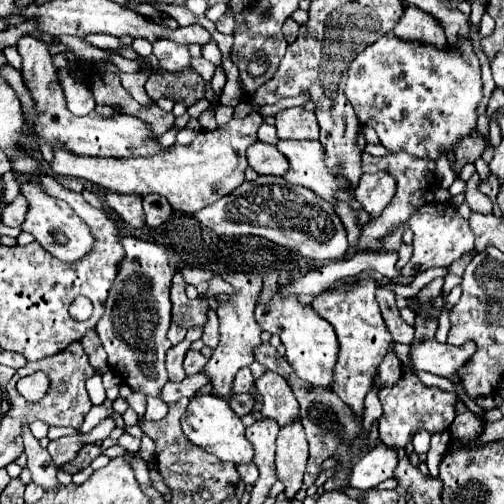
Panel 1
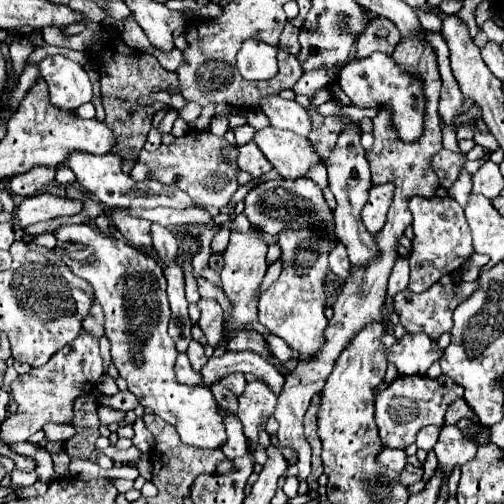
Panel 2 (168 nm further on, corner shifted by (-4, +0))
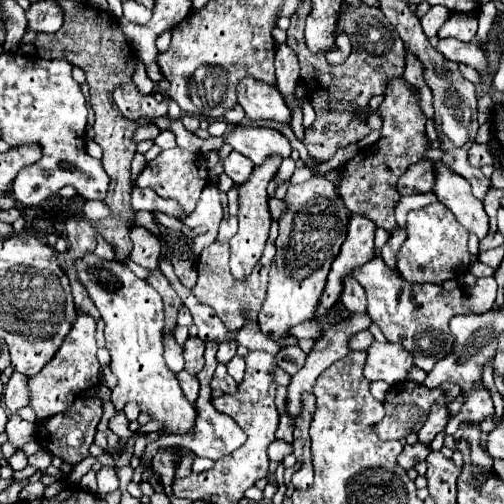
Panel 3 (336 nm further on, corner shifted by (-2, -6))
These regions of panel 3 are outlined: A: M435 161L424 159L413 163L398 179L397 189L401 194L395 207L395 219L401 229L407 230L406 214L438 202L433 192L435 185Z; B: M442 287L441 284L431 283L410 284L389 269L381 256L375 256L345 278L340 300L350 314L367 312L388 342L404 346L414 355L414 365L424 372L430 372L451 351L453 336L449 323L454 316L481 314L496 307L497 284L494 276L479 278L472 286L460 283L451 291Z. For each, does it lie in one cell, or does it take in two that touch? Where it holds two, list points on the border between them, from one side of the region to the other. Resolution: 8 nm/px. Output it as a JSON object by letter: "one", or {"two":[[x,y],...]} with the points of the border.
{"A":{"two":[[432,192],[426,191],[401,196]]},"B":{"two":[[350,277],[362,287],[366,297],[367,311]]}}

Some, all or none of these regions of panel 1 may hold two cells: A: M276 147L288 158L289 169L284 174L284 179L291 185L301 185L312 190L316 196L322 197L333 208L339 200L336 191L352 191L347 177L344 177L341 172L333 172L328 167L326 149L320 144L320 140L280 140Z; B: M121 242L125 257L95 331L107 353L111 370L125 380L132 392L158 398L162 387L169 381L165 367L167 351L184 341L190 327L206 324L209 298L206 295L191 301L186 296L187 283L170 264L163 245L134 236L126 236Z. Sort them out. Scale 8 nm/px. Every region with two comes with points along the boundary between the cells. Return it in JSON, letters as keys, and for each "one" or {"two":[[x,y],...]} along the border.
{"A":"one","B":{"two":[[176,269],[171,278],[171,317],[166,332],[166,337],[172,345]]}}

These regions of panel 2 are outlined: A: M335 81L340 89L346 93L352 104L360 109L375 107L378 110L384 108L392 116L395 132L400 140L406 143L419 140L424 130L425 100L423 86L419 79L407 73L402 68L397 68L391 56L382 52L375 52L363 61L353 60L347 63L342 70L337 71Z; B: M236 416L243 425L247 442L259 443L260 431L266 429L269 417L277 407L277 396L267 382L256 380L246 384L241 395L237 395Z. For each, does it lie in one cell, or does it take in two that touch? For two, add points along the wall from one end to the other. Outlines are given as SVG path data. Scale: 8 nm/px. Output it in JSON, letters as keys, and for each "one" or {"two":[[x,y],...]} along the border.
{"A":"one","B":"one"}

